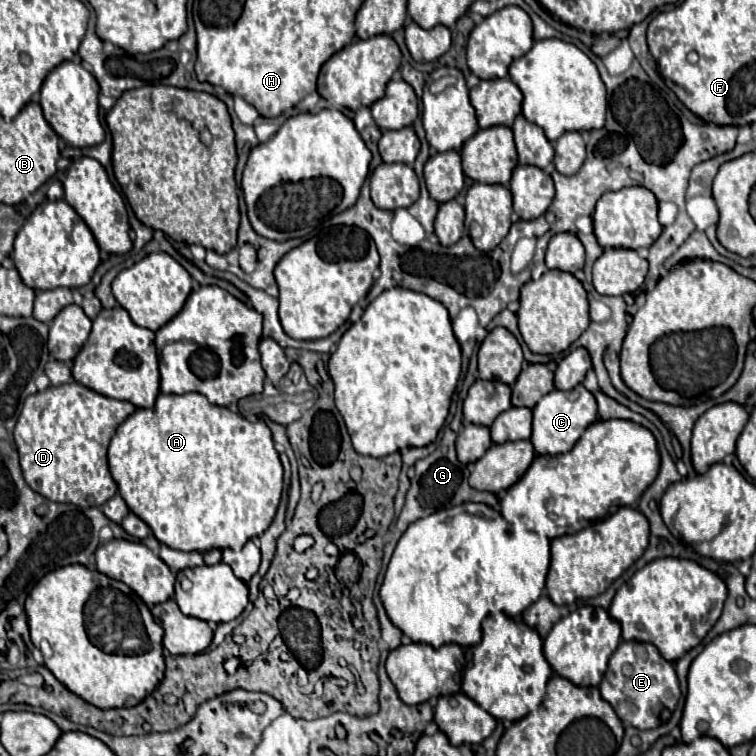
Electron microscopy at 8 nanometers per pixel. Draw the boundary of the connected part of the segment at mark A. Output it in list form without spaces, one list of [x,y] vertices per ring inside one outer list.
[[[160,393],[156,399],[156,405],[152,409],[136,409],[118,429],[116,435],[110,441],[108,447],[108,465],[110,465],[110,473],[118,485],[118,493],[120,497],[126,501],[126,505],[130,507],[132,513],[136,513],[154,533],[154,537],[178,551],[196,551],[196,553],[204,553],[210,549],[238,549],[242,547],[248,539],[262,535],[278,509],[280,503],[280,493],[282,493],[282,463],[280,457],[274,449],[274,441],[272,441],[272,433],[266,427],[264,421],[258,423],[250,423],[244,417],[240,417],[238,413],[228,411],[226,407],[218,407],[212,405],[204,395],[200,393],[184,393],[184,395],[166,395]]]

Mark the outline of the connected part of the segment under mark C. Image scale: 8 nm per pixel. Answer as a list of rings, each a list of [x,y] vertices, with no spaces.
[[[578,385],[576,391],[550,391],[544,395],[538,405],[532,409],[534,423],[532,423],[532,445],[538,455],[558,455],[570,451],[576,441],[582,437],[588,425],[592,425],[598,417],[596,411],[596,399],[590,391],[584,389],[584,385]]]

